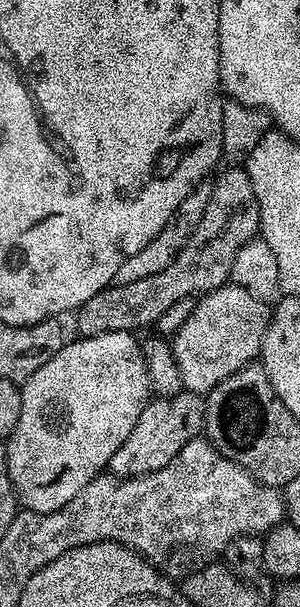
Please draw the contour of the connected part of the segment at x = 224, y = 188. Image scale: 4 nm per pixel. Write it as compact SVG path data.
M247 170L222 171L215 176L216 183L211 184L210 201L206 205L206 213L202 213L202 221L198 221L194 233L186 240L176 259L170 261L162 273L154 273L154 277L142 277L142 281L130 281L130 285L121 288L115 285L105 287L90 297L90 301L78 308L81 336L115 331L136 333L139 327L151 328L156 319L174 305L174 301L207 295L229 282L238 249L257 238L260 206Z

